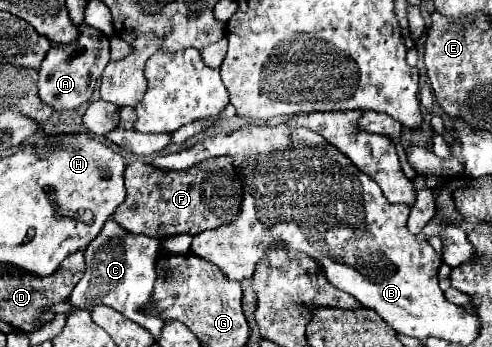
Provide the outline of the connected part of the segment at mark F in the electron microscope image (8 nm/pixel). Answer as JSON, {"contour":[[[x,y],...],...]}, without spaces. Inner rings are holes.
{"contour":[[[227,155],[201,161],[185,171],[165,171],[165,173],[161,169],[155,169],[149,163],[135,161],[135,163],[127,165],[125,187],[127,187],[127,199],[121,203],[119,211],[115,211],[113,219],[131,233],[143,233],[143,235],[151,235],[157,239],[165,239],[165,237],[179,235],[179,233],[197,235],[201,231],[221,227],[227,221],[233,223],[237,219],[237,215],[241,211],[241,203],[243,203],[243,181],[239,179],[237,169],[235,169],[233,161],[227,159]]]}

